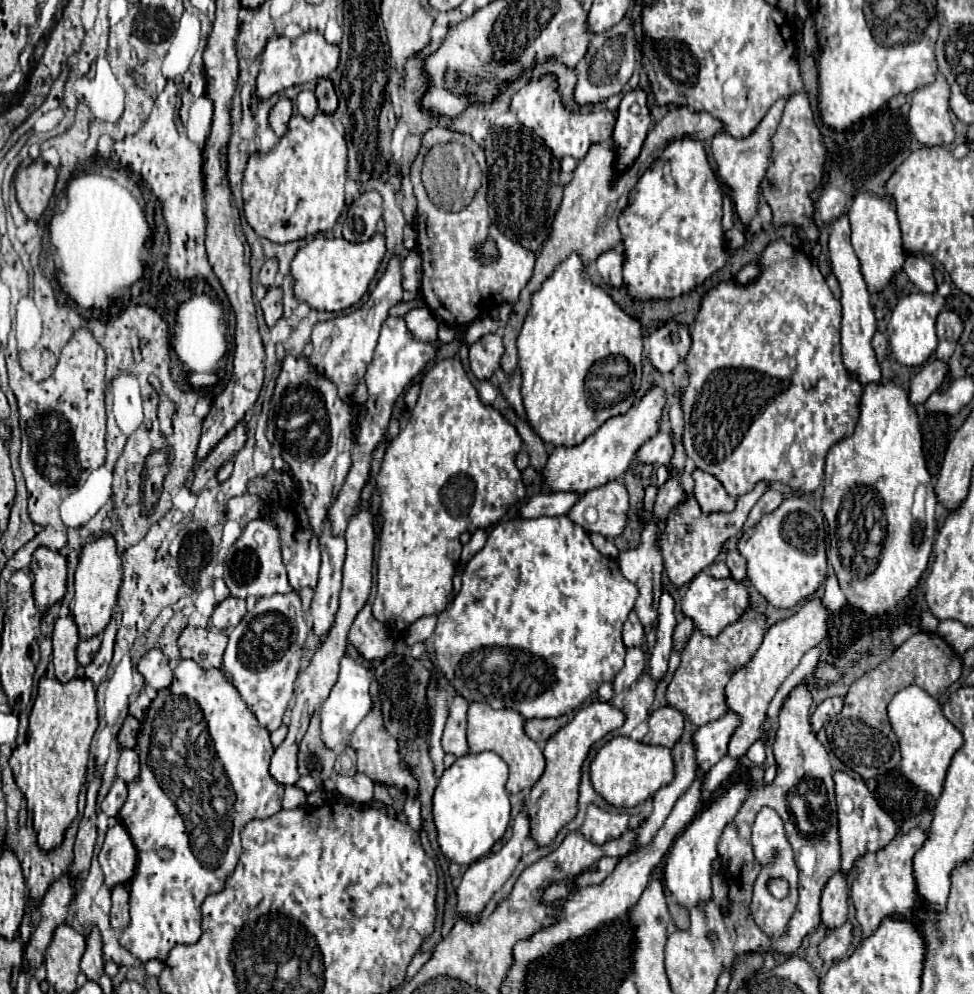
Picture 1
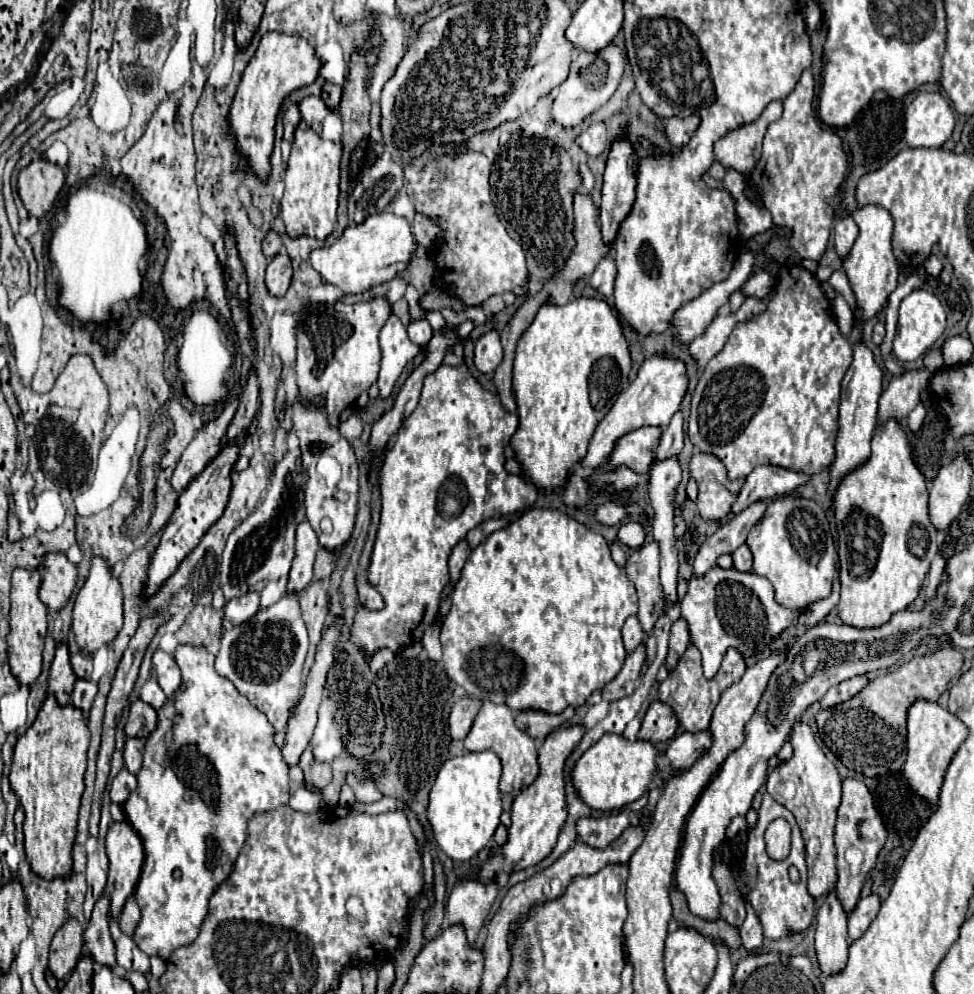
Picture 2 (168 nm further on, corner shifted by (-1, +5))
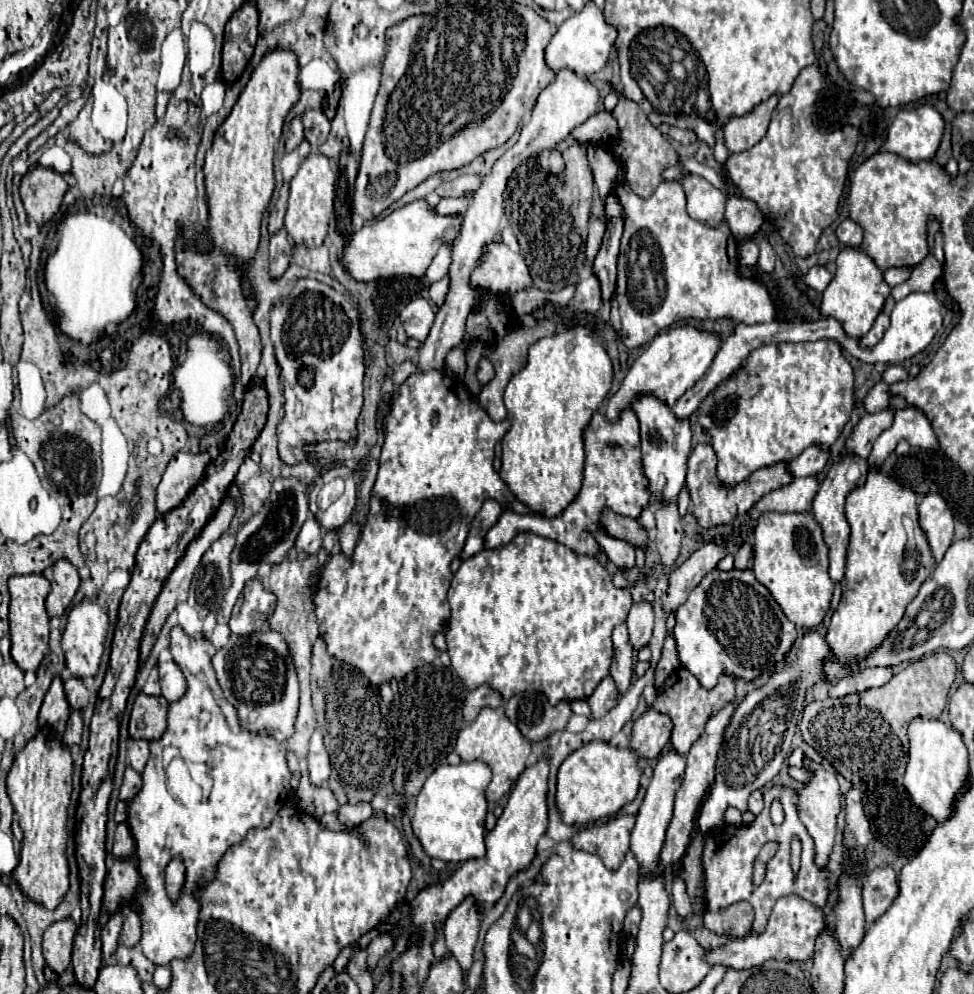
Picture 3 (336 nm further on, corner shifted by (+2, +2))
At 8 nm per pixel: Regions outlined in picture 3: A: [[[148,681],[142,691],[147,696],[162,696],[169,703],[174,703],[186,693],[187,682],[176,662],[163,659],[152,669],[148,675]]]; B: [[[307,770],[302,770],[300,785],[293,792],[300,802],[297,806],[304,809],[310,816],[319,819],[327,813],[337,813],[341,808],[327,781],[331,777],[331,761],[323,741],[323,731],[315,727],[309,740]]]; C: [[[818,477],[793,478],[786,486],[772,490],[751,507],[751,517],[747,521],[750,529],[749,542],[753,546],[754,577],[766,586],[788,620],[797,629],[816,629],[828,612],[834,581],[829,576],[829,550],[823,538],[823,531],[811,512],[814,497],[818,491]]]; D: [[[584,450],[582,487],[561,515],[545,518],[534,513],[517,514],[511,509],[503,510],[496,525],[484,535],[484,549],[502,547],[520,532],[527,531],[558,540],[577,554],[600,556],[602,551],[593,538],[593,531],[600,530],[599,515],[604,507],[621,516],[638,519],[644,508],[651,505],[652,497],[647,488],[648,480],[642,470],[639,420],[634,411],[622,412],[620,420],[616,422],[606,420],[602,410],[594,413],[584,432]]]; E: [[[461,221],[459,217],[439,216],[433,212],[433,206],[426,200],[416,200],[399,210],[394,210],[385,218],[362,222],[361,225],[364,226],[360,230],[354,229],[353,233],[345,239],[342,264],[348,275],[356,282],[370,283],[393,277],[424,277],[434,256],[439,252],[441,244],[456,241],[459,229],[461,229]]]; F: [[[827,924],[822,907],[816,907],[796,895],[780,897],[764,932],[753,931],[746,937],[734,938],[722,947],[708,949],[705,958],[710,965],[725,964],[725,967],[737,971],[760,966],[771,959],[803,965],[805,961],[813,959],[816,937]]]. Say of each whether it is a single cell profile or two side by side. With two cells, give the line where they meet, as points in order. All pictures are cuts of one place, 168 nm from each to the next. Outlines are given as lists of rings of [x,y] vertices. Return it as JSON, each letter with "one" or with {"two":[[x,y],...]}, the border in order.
{"A":{"two":[[157,667],[156,671],[158,673],[161,694]]},"B":{"two":[[307,770],[309,779],[315,785],[326,785]]},"C":{"two":[[810,511],[780,512],[767,510],[756,519],[750,530]]},"D":"one","E":"one","F":"one"}

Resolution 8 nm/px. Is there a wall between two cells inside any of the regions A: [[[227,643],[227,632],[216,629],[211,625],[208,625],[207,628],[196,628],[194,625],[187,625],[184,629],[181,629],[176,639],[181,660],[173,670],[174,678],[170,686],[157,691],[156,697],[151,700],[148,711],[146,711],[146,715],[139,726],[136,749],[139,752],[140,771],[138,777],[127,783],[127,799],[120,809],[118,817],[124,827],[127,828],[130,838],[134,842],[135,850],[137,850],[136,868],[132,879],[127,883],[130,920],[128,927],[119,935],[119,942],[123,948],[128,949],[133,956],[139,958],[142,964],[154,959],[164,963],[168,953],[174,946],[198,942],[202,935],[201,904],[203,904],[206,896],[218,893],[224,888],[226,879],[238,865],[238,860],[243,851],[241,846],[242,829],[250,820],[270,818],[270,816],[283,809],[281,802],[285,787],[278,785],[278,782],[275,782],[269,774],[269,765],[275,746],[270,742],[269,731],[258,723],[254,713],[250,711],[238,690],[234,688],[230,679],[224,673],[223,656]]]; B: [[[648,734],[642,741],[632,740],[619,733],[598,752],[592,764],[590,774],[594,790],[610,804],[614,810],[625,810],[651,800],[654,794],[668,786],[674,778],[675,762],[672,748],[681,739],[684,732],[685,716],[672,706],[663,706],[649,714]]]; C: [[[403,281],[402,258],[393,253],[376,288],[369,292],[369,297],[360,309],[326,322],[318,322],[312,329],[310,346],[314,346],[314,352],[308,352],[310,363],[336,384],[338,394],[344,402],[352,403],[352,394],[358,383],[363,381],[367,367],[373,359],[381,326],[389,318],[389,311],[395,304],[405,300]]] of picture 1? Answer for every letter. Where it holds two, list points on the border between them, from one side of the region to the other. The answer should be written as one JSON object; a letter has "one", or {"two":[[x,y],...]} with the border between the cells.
{"A":{"two":[[181,659],[193,659],[203,669],[219,668],[223,672]]},"B":{"two":[[641,741],[665,745],[671,749]]},"C":"one"}

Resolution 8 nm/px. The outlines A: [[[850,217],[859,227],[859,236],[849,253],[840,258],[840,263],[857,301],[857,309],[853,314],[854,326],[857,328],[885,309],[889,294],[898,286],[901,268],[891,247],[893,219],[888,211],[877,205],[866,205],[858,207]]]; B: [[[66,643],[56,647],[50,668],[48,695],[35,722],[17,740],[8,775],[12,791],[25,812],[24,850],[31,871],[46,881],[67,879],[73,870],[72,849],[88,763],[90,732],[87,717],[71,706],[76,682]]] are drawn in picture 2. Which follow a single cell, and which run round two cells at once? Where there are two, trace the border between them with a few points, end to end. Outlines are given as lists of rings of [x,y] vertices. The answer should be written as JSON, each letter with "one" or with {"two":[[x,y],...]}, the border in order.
{"A":"one","B":{"two":[[48,694],[50,693],[60,706],[70,704]]}}

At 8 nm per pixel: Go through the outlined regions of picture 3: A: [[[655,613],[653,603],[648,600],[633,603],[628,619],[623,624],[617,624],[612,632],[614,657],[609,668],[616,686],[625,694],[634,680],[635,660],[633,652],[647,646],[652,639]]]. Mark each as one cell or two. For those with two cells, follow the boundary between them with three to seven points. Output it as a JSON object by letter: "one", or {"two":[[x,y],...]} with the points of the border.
{"A":{"two":[[626,623],[628,638],[633,651]]}}

